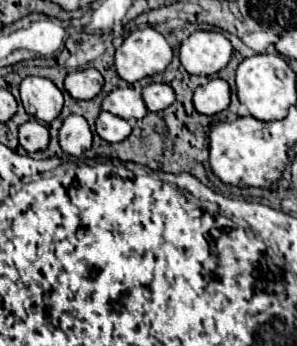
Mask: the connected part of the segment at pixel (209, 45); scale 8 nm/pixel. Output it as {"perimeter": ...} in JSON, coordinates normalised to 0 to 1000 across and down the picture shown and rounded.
{"perimeter":[[[663,87],[609,121],[603,173],[636,214],[710,220],[764,191],[778,150],[778,121],[744,92]]]}

